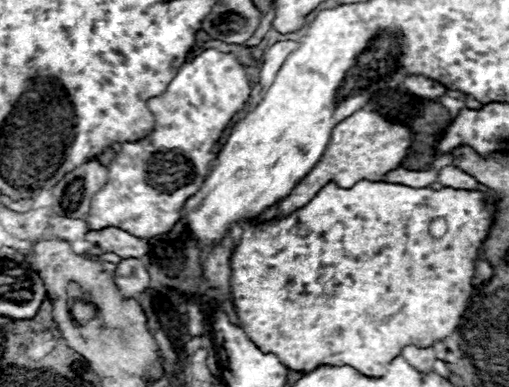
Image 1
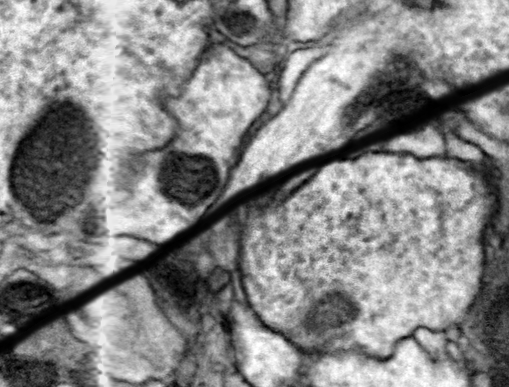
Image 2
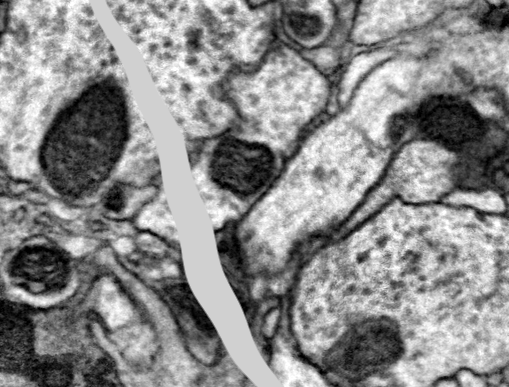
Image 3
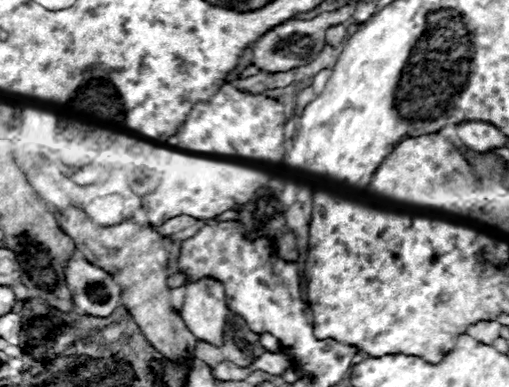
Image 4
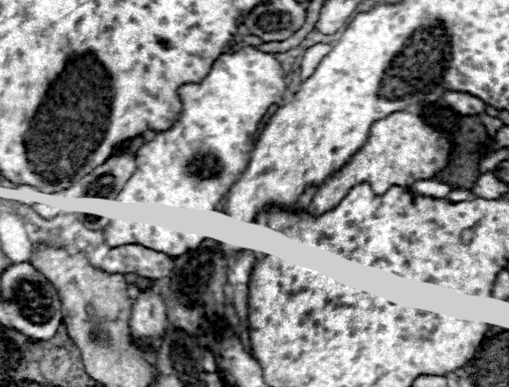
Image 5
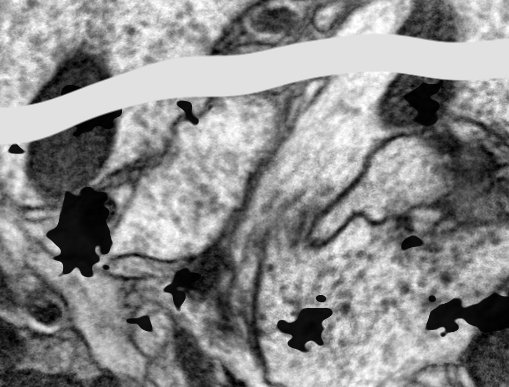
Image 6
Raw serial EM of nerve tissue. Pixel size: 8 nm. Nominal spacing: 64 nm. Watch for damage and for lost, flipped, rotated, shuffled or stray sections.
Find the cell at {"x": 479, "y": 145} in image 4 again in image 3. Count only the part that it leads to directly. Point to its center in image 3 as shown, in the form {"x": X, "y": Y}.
{"x": 488, "y": 104}

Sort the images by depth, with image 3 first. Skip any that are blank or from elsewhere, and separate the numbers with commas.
3, 2, 1, 5, 6, 4

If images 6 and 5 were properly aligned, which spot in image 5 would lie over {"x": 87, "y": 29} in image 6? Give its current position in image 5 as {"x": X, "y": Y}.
{"x": 93, "y": 17}

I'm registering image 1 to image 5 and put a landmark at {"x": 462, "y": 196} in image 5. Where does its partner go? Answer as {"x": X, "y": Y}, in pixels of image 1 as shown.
{"x": 432, "y": 187}

